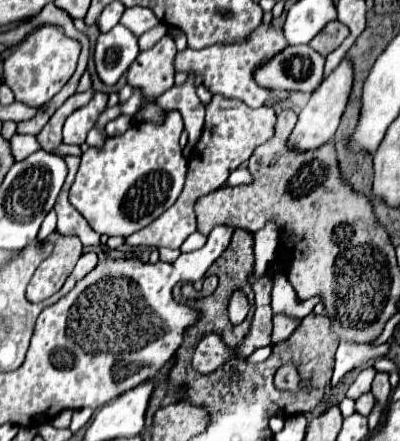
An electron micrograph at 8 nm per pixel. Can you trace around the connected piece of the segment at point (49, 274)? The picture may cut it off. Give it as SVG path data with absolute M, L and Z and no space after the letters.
M52 233L48 239L54 243L54 251L40 263L26 289L26 297L36 303L60 291L66 277L72 273L78 257L82 255L82 243L74 235Z

